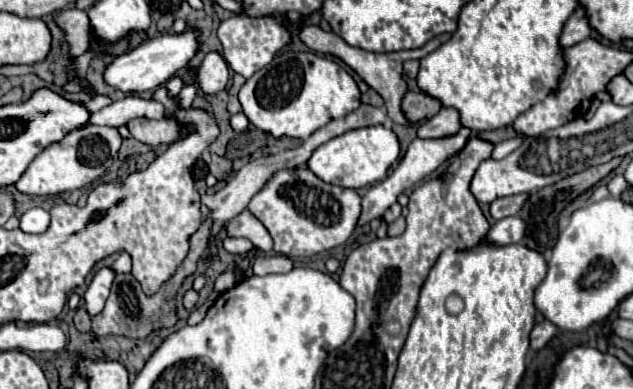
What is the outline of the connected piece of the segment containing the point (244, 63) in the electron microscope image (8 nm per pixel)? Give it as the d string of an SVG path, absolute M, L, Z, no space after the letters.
M231 16L229 20L223 20L217 36L223 44L223 56L229 68L243 78L251 78L257 70L261 70L273 56L291 40L291 30L281 26L275 18L271 16L261 16L261 18L249 18L249 16Z

